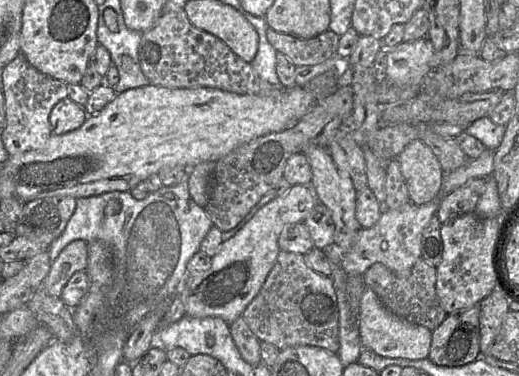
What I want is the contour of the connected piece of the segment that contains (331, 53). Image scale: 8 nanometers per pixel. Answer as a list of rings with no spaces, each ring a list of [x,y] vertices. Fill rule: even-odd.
[[[271,28],[266,30],[272,47],[284,54],[296,67],[312,66],[336,56],[340,37],[327,30],[312,39],[301,39],[279,33]]]

